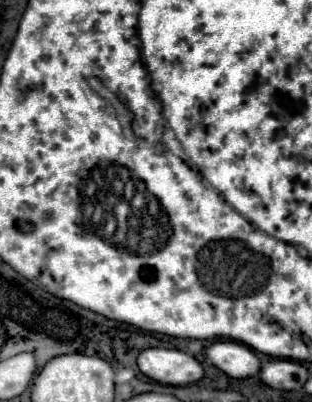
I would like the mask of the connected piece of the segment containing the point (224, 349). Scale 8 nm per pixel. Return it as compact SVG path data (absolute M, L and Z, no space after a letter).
M217 340L205 348L205 358L213 366L223 370L231 378L255 376L259 370L259 358L247 346L231 340Z

